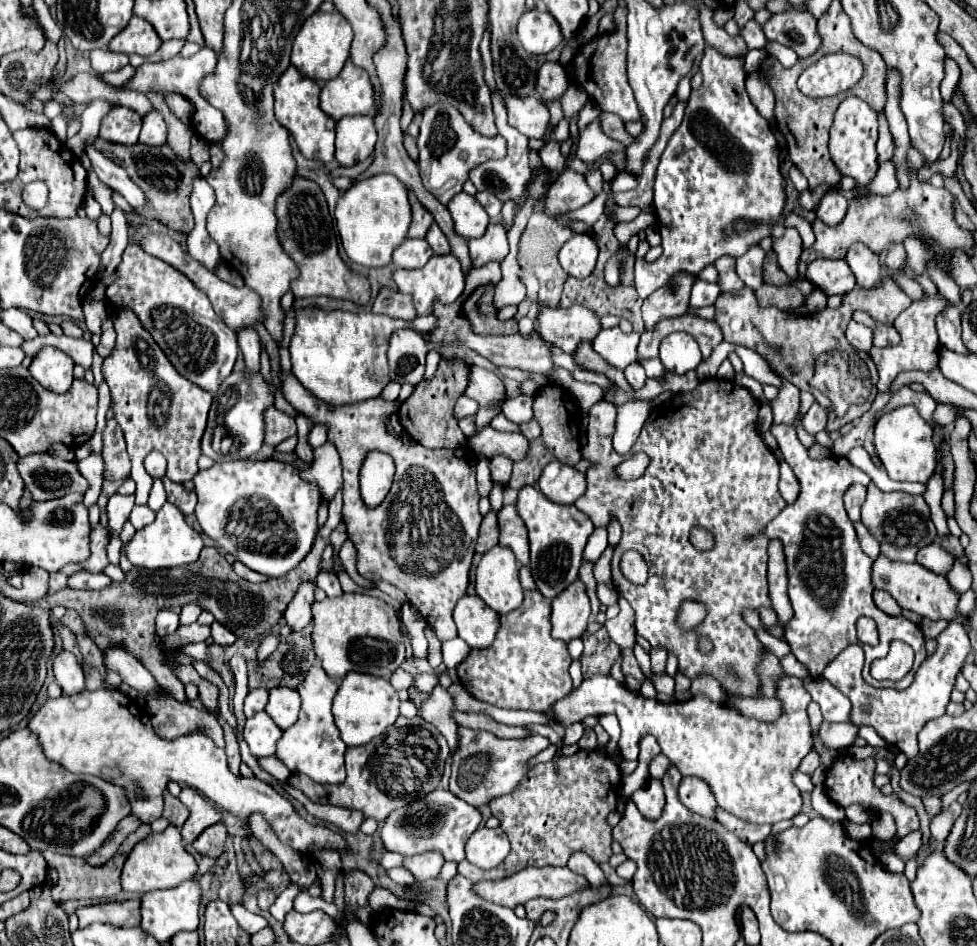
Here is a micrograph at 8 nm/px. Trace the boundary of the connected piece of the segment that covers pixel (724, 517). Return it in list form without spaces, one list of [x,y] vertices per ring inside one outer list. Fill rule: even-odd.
[[[709,378],[697,384],[697,390],[689,394],[673,394],[667,402],[653,406],[643,430],[631,448],[629,454],[645,452],[651,458],[645,474],[637,480],[625,482],[615,476],[617,464],[625,460],[613,450],[613,432],[615,432],[615,404],[597,402],[589,410],[589,426],[587,426],[587,446],[583,448],[583,458],[591,460],[595,466],[587,472],[587,492],[575,502],[575,506],[589,514],[595,526],[607,526],[607,518],[617,518],[623,536],[621,542],[613,550],[611,572],[613,582],[617,584],[621,596],[635,610],[637,632],[649,640],[651,646],[665,646],[679,658],[679,670],[687,678],[695,678],[699,674],[711,674],[723,686],[723,690],[731,696],[759,696],[759,678],[753,668],[759,662],[759,654],[763,652],[761,642],[755,638],[753,628],[745,624],[741,618],[741,610],[745,606],[759,608],[769,606],[767,596],[767,542],[765,526],[785,508],[785,500],[779,494],[779,462],[763,444],[759,430],[755,428],[759,414],[759,402],[751,396],[747,388],[731,380]],[[701,524],[715,534],[715,548],[709,552],[699,552],[689,544],[689,530]],[[637,550],[647,566],[649,580],[645,586],[635,586],[623,578],[619,570],[619,560],[623,552]],[[695,600],[707,608],[707,616],[703,626],[693,632],[679,630],[677,626],[677,610],[681,602]],[[699,636],[709,636],[713,642],[711,654],[701,654],[697,650]],[[729,670],[741,672],[741,676],[729,676]]]

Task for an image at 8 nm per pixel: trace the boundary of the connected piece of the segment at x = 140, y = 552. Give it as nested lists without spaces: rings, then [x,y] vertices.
[[[165,502],[165,506],[159,510],[155,522],[145,526],[143,530],[137,530],[133,540],[127,544],[127,558],[131,560],[133,566],[141,566],[141,568],[151,568],[151,570],[175,568],[175,566],[195,562],[199,558],[201,548],[203,548],[201,534],[185,522],[185,516],[181,514],[181,510],[177,510],[173,504]]]

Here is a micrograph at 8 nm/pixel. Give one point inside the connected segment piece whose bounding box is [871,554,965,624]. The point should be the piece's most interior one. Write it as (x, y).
(914, 587)

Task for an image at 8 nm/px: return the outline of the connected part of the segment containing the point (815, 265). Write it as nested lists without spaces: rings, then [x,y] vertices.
[[[813,260],[807,266],[807,280],[827,296],[847,294],[855,288],[855,278],[843,260]]]

